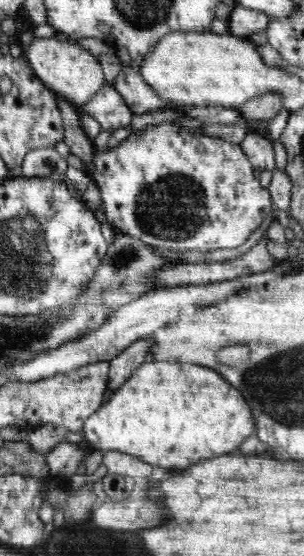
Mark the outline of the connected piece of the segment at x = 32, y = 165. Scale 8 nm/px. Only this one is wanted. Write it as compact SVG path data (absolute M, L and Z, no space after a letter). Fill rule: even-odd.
M54 148L31 150L21 165L22 176L46 176L50 173L65 174L66 159L62 158Z

